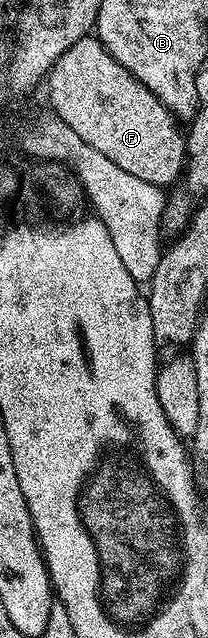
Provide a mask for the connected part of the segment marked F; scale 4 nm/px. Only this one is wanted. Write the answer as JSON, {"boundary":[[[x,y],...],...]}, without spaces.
{"boundary":[[[96,36],[72,43],[72,47],[56,59],[44,78],[44,89],[50,92],[49,108],[68,123],[84,143],[112,159],[121,170],[161,187],[183,176],[186,139],[179,118],[109,55]]]}

